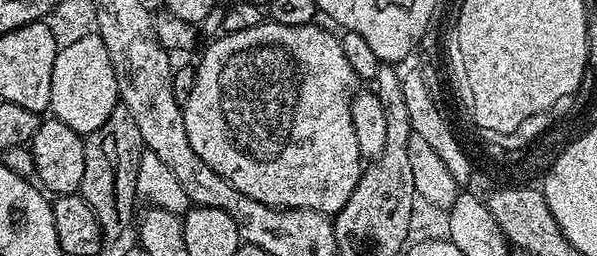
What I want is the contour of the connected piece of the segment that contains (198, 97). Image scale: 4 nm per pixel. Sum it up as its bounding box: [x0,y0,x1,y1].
[182,20,364,216]

